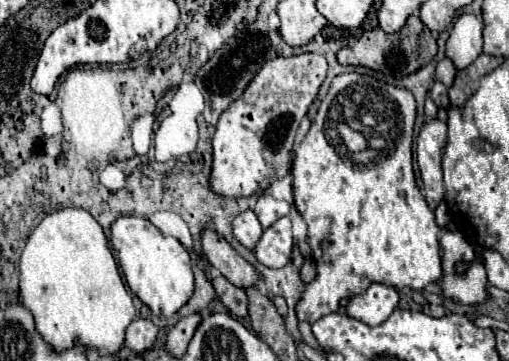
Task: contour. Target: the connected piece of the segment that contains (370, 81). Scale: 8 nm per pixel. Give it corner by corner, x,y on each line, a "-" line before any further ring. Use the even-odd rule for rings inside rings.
343,73
343,75
337,75
333,81
331,81
331,87
325,95
325,99
321,101
319,105
319,111
315,115
315,121
311,123
311,129
307,131
307,135
303,137
303,141
297,145
295,149
295,161
293,161
293,167
291,167
291,175
293,175
293,199
295,199
295,209
297,213
301,215
301,219
307,223
307,243
313,251
313,259
315,259
315,265
317,265
317,277
305,285
303,293
301,293
301,299
295,307
297,311
297,317
299,321
307,321
307,323
317,323
321,317
329,315
329,313
335,313
339,309
339,301
345,299
345,297
355,297
359,293
365,293
365,289
371,285
371,283
385,283
385,285
393,285
397,289
403,289
403,287
411,287
411,289
423,289
425,285
429,283
435,283
439,277
441,277
441,249
439,249
439,225
435,223
435,215
433,211
429,209
429,205
425,203
425,197
421,195
419,187
417,187
417,181
415,181
415,173
413,173
413,155
411,155
411,145
413,145
413,123
415,123
415,97
409,89
405,87
395,87
395,85
389,85
385,81
379,81
371,75
359,75
359,73
-
369,113
373,119
375,119
375,129
373,133
377,133
377,129
381,131
379,135
383,137
383,145
381,149
377,151
377,157
369,163
355,163
351,157
345,157
343,153
339,153
337,147
341,147
341,137
337,133
337,123
347,123
347,121
361,121
361,115

